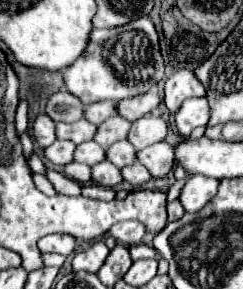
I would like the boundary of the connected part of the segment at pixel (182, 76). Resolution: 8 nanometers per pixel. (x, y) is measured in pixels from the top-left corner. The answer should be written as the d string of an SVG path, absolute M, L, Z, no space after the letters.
M178 70L164 84L164 104L172 114L182 106L182 102L186 98L204 96L204 94L206 94L206 90L198 82L198 78L194 76L192 70Z

